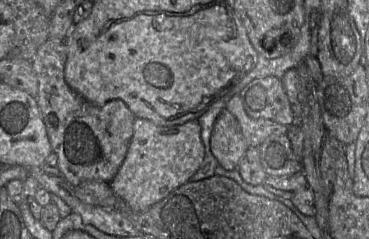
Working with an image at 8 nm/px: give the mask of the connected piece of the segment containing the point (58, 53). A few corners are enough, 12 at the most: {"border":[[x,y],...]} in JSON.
{"border":[[65,41],[31,60],[35,99],[73,186],[110,183],[136,117],[64,78]]}

